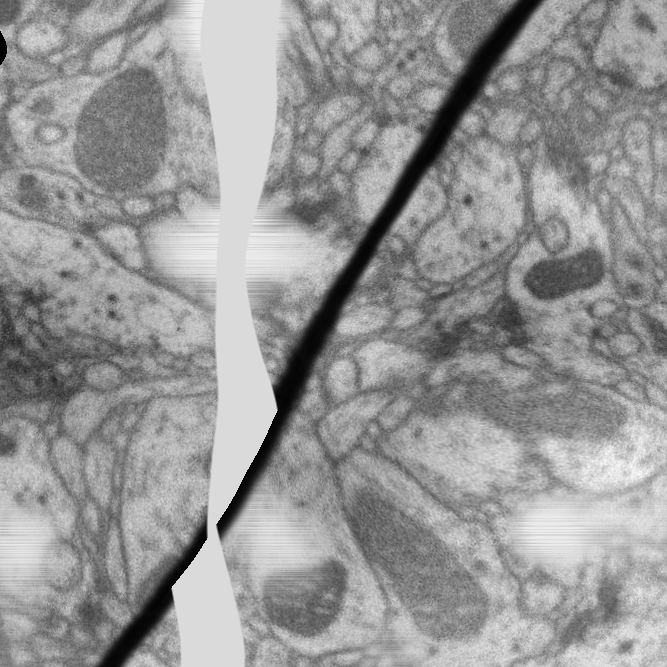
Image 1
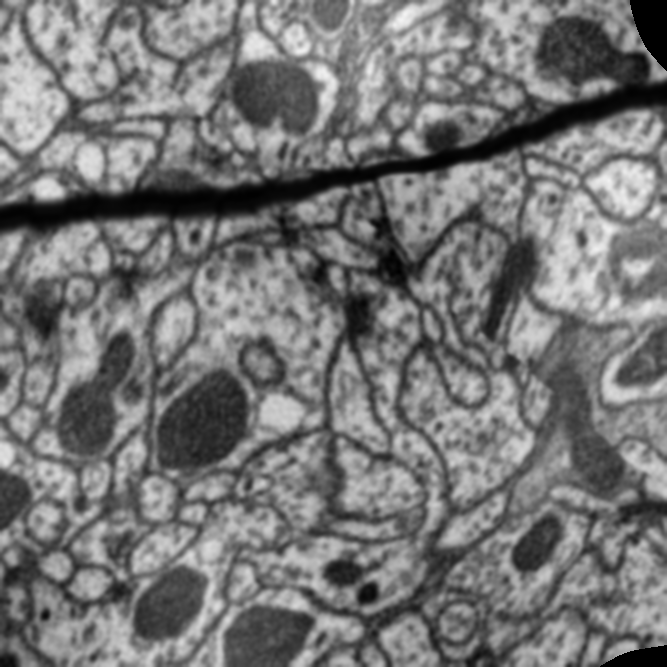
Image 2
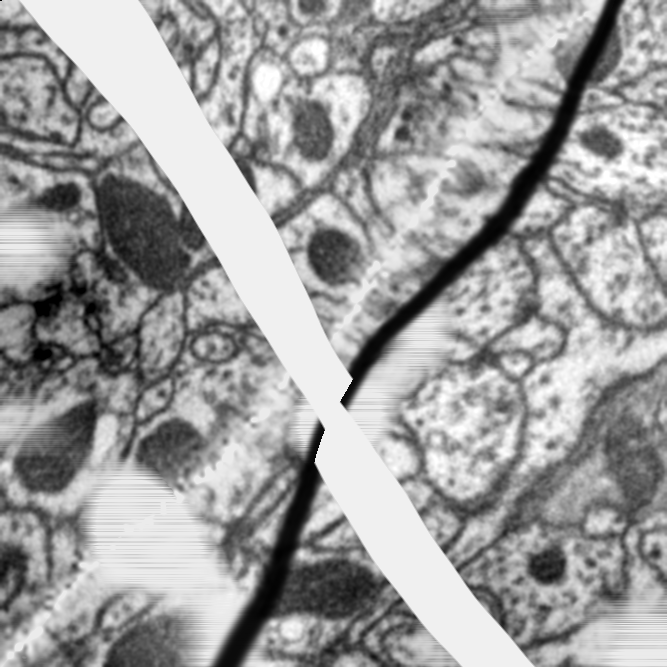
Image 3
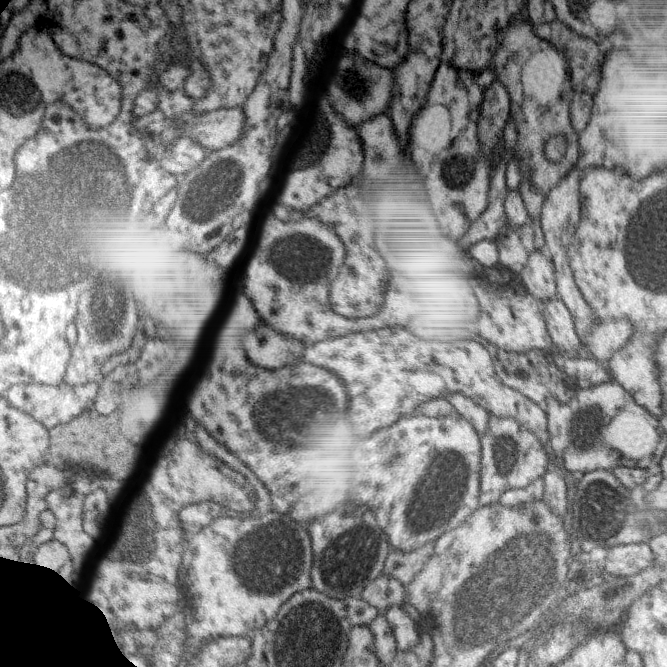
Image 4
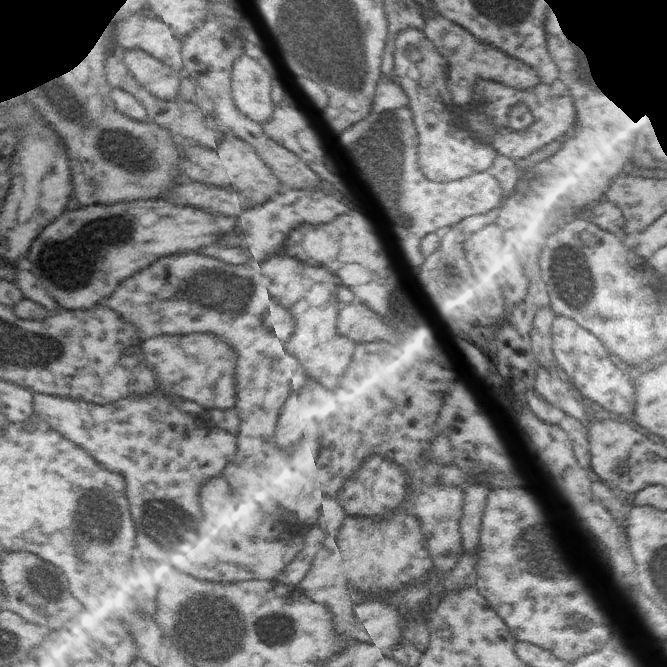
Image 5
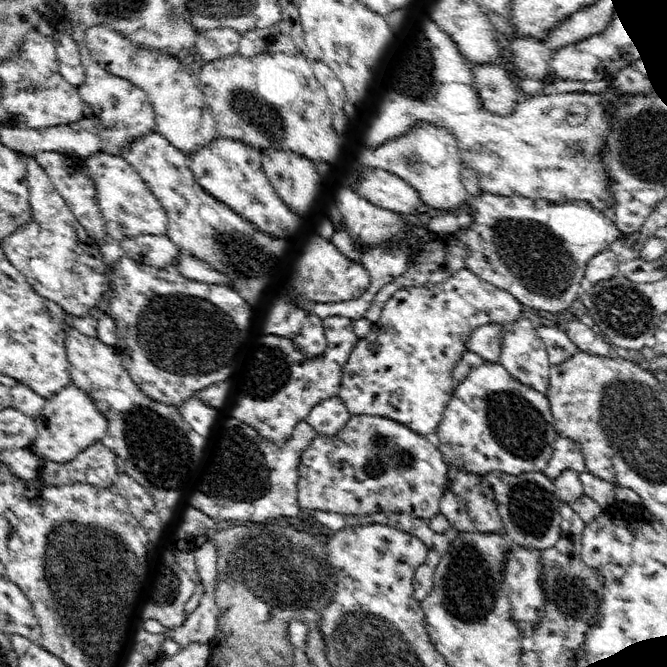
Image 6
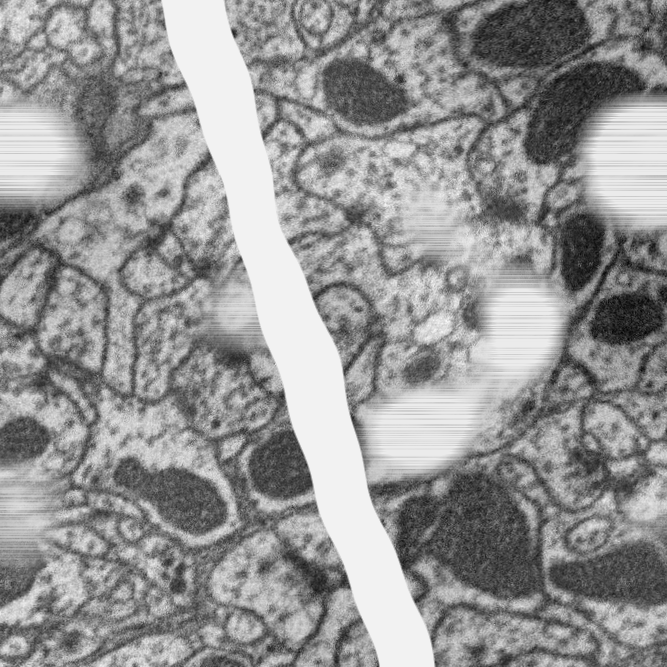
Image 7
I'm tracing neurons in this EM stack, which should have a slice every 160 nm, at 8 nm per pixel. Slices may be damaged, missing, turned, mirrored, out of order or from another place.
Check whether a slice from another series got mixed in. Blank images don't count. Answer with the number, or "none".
1

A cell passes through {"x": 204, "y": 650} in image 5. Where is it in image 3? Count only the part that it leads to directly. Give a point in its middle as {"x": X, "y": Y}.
{"x": 562, "y": 390}

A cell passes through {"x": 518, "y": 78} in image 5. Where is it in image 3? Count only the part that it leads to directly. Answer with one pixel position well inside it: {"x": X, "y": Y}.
{"x": 26, "y": 90}

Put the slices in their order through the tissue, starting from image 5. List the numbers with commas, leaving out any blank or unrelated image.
5, 7, 3, 2, 6, 4

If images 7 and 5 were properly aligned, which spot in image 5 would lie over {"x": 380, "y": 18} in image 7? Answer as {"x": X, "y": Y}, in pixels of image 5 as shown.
{"x": 4, "y": 539}

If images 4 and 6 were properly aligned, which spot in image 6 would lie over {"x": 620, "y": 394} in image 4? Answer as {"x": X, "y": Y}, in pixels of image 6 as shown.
{"x": 516, "y": 200}

